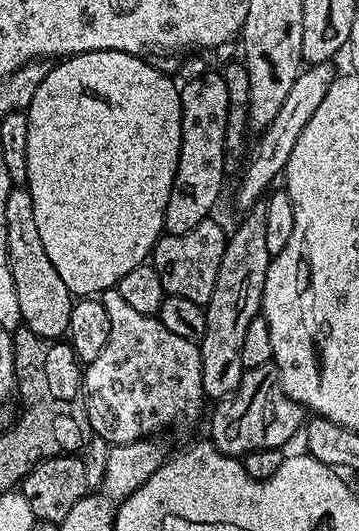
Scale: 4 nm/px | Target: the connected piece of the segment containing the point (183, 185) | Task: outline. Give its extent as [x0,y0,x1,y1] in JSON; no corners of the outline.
[165,73,227,234]

